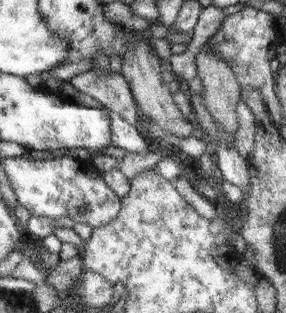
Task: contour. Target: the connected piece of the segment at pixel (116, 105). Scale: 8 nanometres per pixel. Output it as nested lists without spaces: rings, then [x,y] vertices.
[[[96,69],[79,73],[71,77],[68,83],[93,97],[128,123],[138,123],[140,111],[122,74],[110,71],[108,76],[104,76],[102,69]]]

